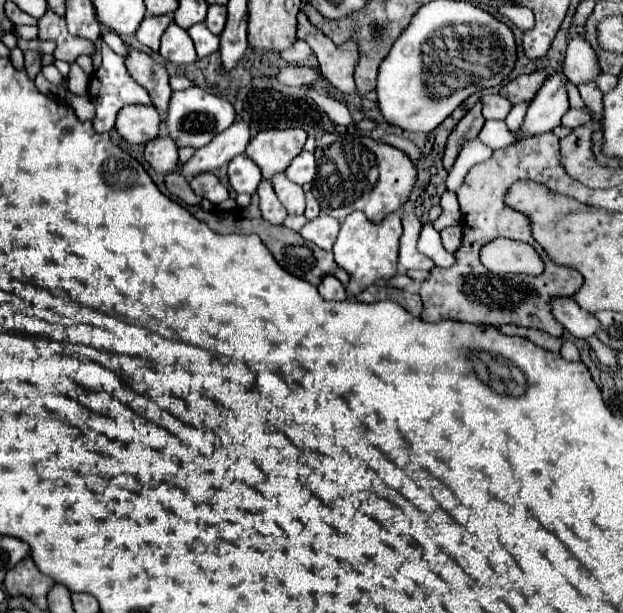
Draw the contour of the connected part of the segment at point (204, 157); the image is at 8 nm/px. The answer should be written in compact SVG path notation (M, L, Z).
M244 120L234 122L230 128L220 132L210 144L196 150L196 154L184 164L184 178L192 180L196 174L214 172L228 164L234 156L244 154L250 142L250 126Z

